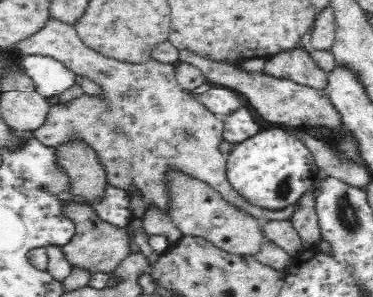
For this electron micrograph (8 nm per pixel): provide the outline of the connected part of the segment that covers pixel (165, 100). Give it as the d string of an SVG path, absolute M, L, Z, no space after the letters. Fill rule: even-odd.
M49 19L47 27L25 39L17 45L17 51L23 55L45 55L57 59L77 77L89 77L93 83L99 83L107 93L105 99L93 97L71 97L61 105L49 109L45 123L33 133L47 147L69 145L73 141L85 143L97 155L97 163L103 173L111 181L111 185L121 187L129 193L129 183L135 183L145 193L147 209L149 205L157 205L165 209L169 215L169 197L167 187L163 183L163 175L167 167L181 169L187 175L197 177L199 181L209 183L215 191L223 195L225 201L233 203L239 211L245 211L259 217L275 219L291 219L295 205L281 211L267 211L247 203L229 183L227 179L227 155L219 151L219 143L223 141L225 123L223 117L217 117L209 109L201 107L195 97L187 95L177 83L177 65L157 63L157 59L147 59L143 63L129 63L105 57L89 47L77 37L77 31L71 23ZM121 127L123 133L115 131Z

